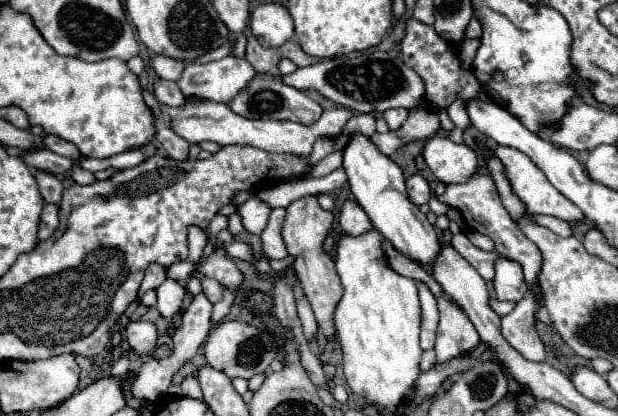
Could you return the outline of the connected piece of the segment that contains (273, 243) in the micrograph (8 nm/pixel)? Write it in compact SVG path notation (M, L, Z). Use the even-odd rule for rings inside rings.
M273 209L271 217L269 217L269 223L267 223L265 231L261 233L263 249L265 249L269 259L283 259L283 257L287 257L287 249L285 249L285 243L281 239L285 213L287 213L285 209Z

